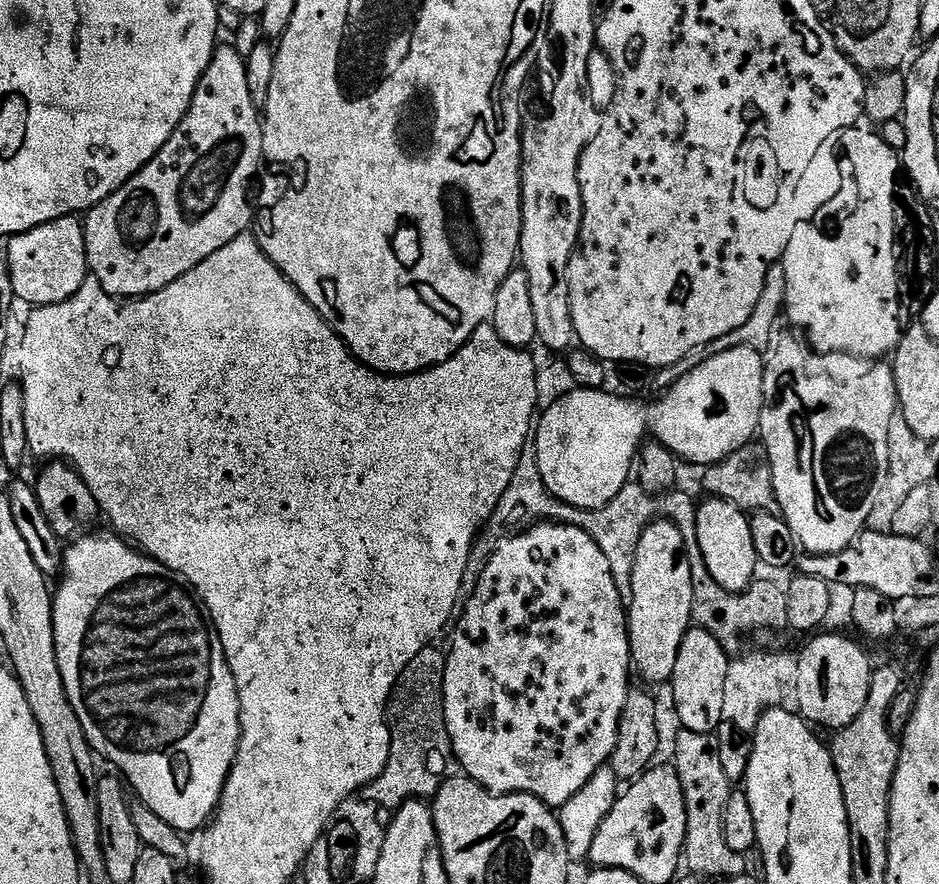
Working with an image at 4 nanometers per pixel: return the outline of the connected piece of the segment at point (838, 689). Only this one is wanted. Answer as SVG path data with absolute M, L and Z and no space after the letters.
M824 634L813 635L804 653L798 656L798 712L809 725L821 724L824 728L839 730L862 714L862 706L866 706L870 694L874 664L854 641L844 636L820 635Z

